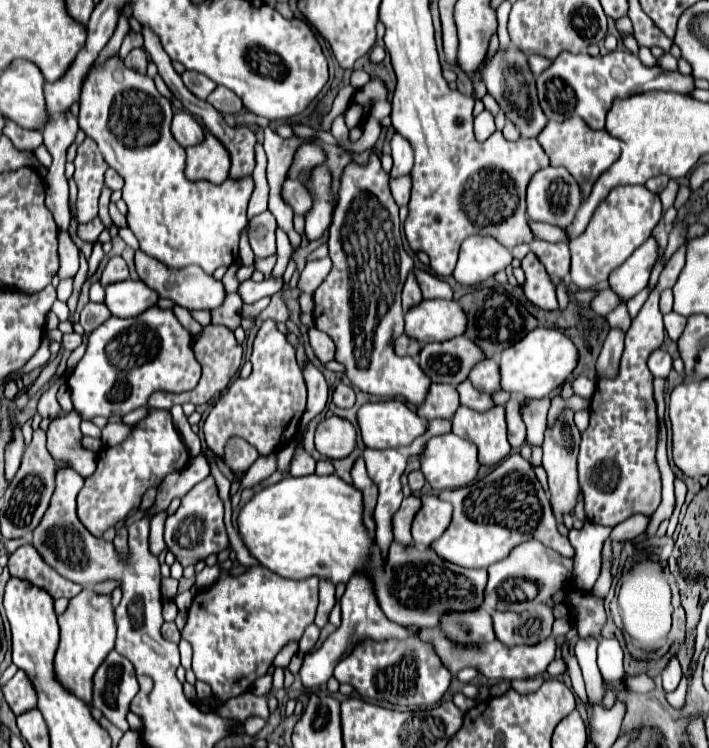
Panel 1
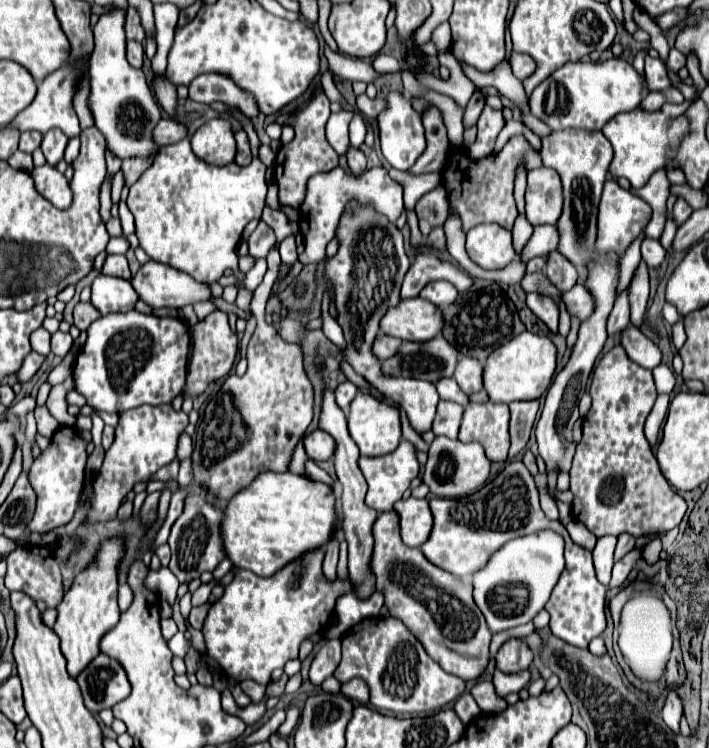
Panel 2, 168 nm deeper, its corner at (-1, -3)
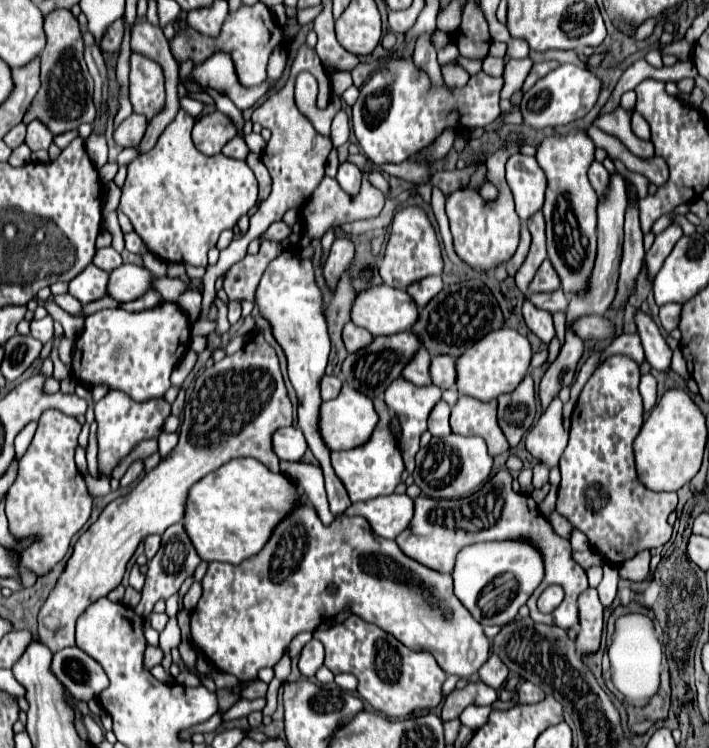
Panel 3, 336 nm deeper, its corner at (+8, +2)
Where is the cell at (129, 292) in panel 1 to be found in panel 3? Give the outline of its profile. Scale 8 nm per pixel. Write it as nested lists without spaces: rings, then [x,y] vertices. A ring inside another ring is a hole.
[[[90,263],[82,273],[78,273],[78,277],[68,281],[68,293],[76,297],[82,305],[86,305],[106,297],[106,283],[108,273]]]

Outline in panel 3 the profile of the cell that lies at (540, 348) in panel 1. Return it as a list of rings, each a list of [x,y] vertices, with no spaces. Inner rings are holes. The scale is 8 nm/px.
[[[502,327],[494,333],[488,333],[486,337],[482,337],[482,341],[478,341],[478,345],[472,345],[470,349],[466,349],[466,353],[462,353],[462,357],[456,359],[456,391],[480,401],[496,399],[502,393],[512,393],[512,389],[516,389],[518,383],[526,377],[530,359],[530,343],[518,331]]]

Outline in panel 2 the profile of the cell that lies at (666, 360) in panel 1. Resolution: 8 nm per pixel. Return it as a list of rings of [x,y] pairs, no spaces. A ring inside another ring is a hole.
[[[627,328],[623,332],[623,338],[621,338],[621,344],[625,346],[629,358],[633,362],[637,362],[639,366],[647,368],[647,370],[653,370],[655,366],[661,364],[661,350],[659,346],[649,340],[639,328]]]

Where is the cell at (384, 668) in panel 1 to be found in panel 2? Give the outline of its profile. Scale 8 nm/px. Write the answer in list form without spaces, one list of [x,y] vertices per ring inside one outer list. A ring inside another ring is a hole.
[[[381,616],[365,618],[343,634],[343,658],[333,676],[339,682],[349,682],[351,678],[365,680],[371,692],[369,702],[379,710],[395,714],[439,710],[457,700],[465,690],[465,682],[445,672],[399,618]]]

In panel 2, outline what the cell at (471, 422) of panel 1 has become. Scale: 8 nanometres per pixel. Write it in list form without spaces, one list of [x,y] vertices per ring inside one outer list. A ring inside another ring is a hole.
[[[471,402],[463,412],[459,440],[477,440],[491,462],[505,462],[509,454],[509,406]]]

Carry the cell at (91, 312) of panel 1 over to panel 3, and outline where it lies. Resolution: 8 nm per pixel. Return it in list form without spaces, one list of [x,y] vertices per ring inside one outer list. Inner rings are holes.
[[[66,293],[66,295],[54,295],[52,299],[56,301],[56,305],[60,305],[64,311],[68,311],[68,313],[72,313],[72,315],[82,311],[82,305],[80,305],[72,295],[68,295],[68,293]]]

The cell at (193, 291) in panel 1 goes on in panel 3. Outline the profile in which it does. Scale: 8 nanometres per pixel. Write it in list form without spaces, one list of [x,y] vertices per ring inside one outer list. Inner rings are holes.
[[[120,265],[110,273],[106,295],[116,301],[132,301],[150,289],[154,275],[138,265]]]

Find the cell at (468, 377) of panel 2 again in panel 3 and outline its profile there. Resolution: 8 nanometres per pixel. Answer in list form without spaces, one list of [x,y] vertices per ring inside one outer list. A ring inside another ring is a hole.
[[[446,355],[432,357],[432,361],[430,361],[432,385],[436,385],[440,389],[452,389],[454,387],[454,377],[456,377],[454,363],[456,363],[456,359],[446,357]]]

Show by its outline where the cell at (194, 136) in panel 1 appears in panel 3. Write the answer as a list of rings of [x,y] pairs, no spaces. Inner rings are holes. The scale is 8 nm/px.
[[[132,113],[128,119],[124,119],[116,129],[114,129],[114,143],[120,147],[136,147],[140,139],[144,137],[146,131],[146,117]]]

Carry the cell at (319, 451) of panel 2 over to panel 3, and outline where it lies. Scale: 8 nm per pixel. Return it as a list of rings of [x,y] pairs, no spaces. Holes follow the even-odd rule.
[[[298,427],[278,429],[272,441],[274,441],[274,453],[278,453],[278,457],[284,461],[300,461],[304,451],[308,449],[304,435]]]

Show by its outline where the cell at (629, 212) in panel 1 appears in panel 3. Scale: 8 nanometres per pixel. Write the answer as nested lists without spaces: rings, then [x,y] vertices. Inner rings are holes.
[[[592,161],[590,169],[588,169],[588,177],[590,177],[590,183],[596,189],[596,193],[602,195],[608,187],[608,179],[610,179],[610,173],[604,169],[604,165],[598,161]]]

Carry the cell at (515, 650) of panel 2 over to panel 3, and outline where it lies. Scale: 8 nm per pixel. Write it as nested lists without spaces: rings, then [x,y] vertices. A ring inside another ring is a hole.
[[[490,655],[490,659],[480,667],[478,671],[478,679],[486,685],[490,685],[492,689],[502,689],[508,677],[508,669],[506,665],[500,661],[498,655]]]

